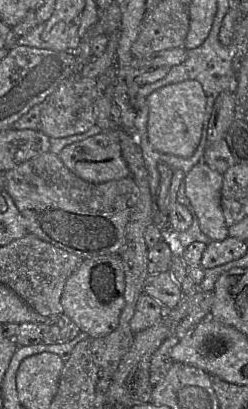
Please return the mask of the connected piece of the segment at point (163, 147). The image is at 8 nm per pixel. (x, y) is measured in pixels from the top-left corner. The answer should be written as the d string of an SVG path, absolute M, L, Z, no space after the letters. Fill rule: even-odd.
M196 80L170 84L151 93L147 99L149 109L147 135L154 150L189 158L195 152L202 135L206 96Z

